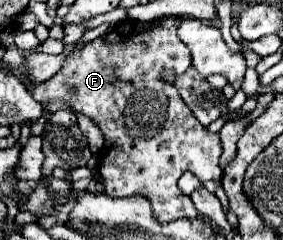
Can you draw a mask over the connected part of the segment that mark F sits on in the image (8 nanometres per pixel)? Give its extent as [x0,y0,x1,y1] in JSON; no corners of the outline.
[32,17,222,223]

